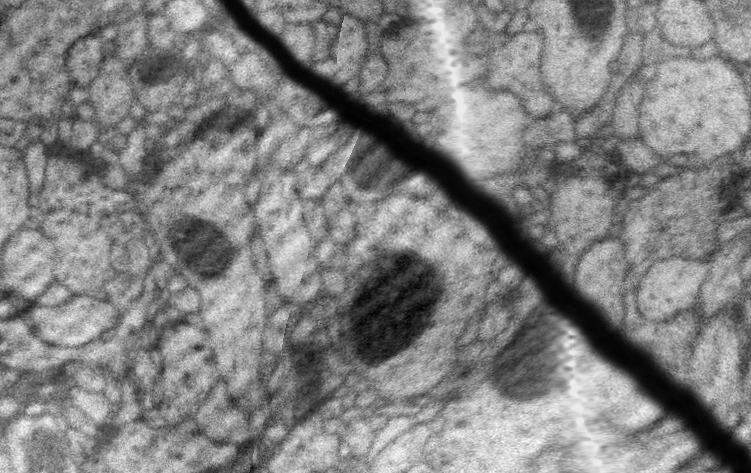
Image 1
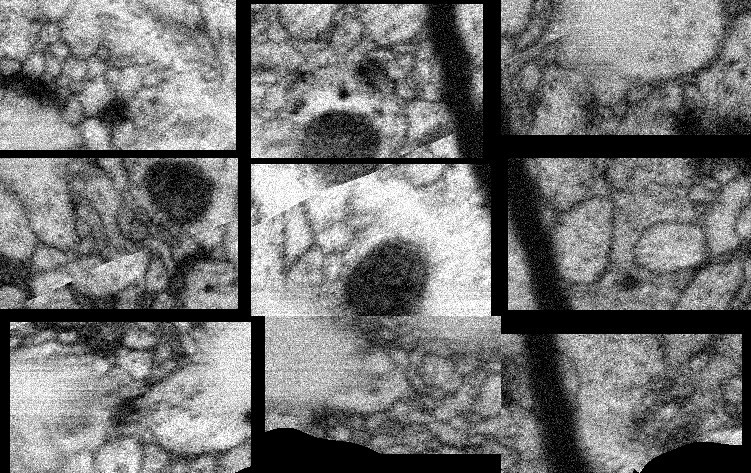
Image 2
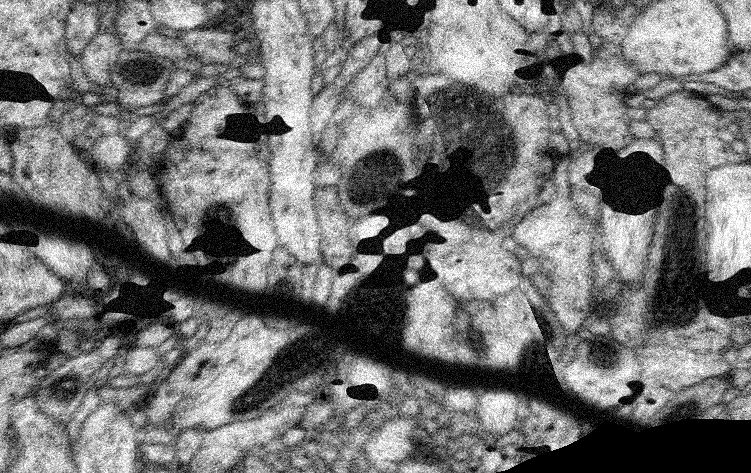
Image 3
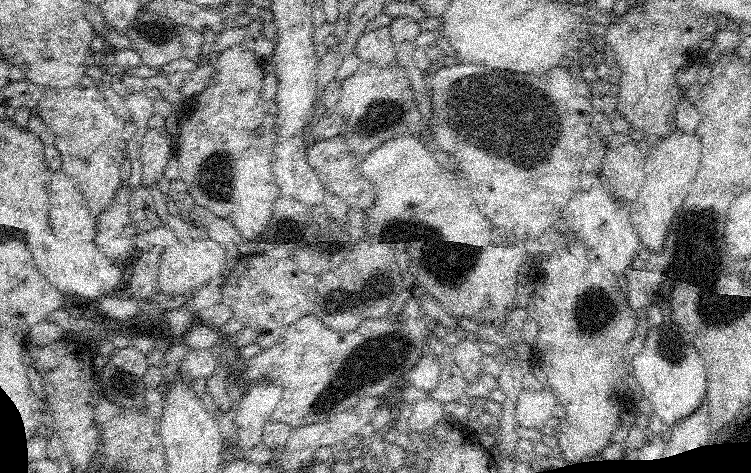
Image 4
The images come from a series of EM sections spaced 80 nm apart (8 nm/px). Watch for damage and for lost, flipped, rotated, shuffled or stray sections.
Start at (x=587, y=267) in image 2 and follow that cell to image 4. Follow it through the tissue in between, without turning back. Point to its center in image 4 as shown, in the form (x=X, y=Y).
(x=669, y=172)

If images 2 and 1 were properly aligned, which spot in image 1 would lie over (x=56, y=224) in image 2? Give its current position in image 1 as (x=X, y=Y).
(x=81, y=266)

